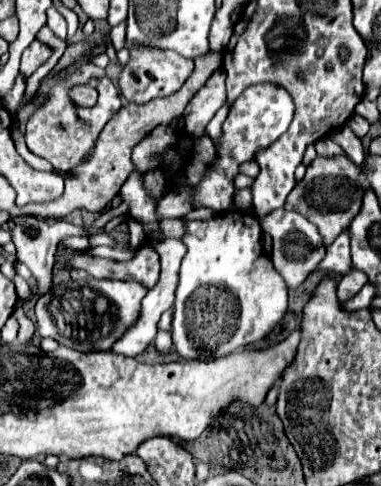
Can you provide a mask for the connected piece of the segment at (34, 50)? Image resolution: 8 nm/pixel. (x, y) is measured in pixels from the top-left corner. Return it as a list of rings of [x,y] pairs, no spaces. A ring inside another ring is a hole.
[[[34,39],[34,41],[30,43],[30,47],[28,47],[28,49],[24,51],[24,55],[22,55],[20,73],[26,75],[26,77],[30,77],[30,75],[36,71],[36,67],[40,67],[42,63],[48,61],[48,51],[52,51],[52,49],[50,49],[46,43]]]

